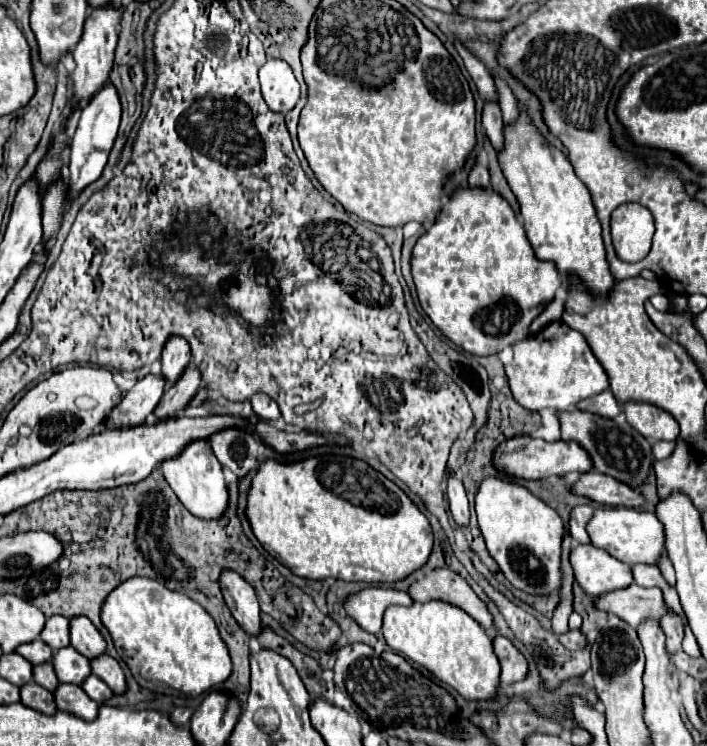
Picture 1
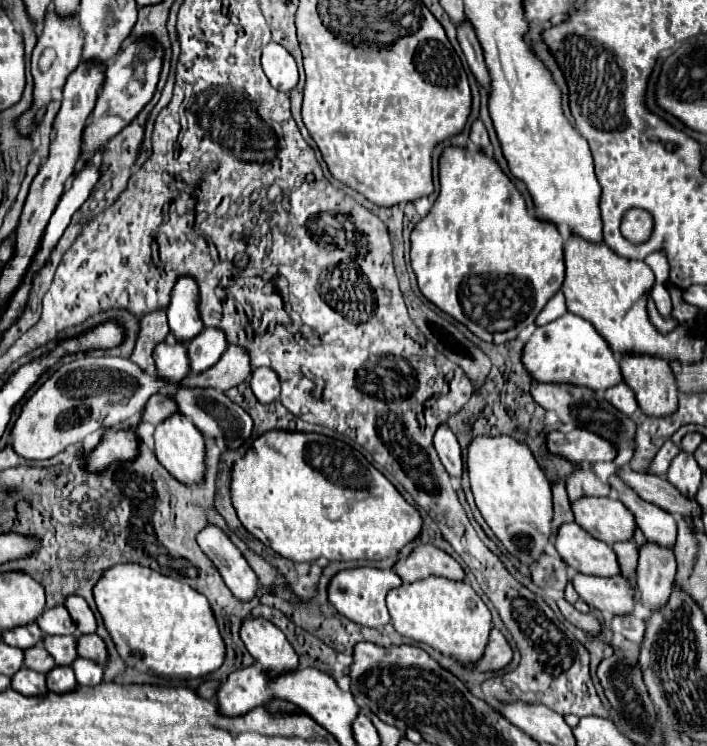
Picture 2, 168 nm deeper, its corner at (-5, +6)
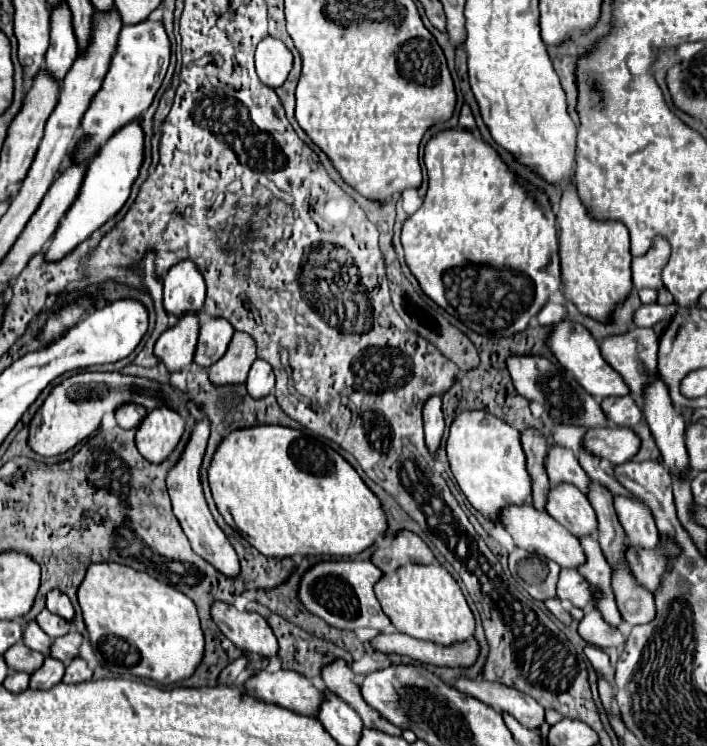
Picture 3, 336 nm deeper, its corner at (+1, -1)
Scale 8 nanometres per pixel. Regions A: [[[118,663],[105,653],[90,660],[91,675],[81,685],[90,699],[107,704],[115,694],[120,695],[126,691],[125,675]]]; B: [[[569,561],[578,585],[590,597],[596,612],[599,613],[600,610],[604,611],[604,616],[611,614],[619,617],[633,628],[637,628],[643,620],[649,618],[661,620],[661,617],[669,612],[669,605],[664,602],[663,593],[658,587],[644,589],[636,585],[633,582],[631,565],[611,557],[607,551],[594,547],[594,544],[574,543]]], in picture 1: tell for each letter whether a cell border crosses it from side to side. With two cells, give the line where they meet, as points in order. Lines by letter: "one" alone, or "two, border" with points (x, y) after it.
A: two, border (91, 674), (95, 674), (115, 693)
B: two, border (633, 582), (624, 588), (615, 588), (591, 599)

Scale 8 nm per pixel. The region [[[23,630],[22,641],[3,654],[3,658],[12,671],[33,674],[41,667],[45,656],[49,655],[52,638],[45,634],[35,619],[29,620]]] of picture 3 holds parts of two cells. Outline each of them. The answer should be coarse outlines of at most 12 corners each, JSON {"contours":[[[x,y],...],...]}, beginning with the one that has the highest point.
{"contours":[[[35,619],[26,624],[21,643],[49,655],[52,638]],[[23,643],[8,648],[3,658],[12,671],[33,674],[45,656]]]}

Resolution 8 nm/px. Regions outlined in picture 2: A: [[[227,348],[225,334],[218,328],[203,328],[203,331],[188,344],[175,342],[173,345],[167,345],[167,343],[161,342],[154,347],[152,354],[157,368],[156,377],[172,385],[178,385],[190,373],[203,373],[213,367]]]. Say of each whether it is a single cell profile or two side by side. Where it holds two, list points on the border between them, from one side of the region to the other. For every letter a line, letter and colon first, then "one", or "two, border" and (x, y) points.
A: two, border (186, 344), (187, 359), (189, 373)

